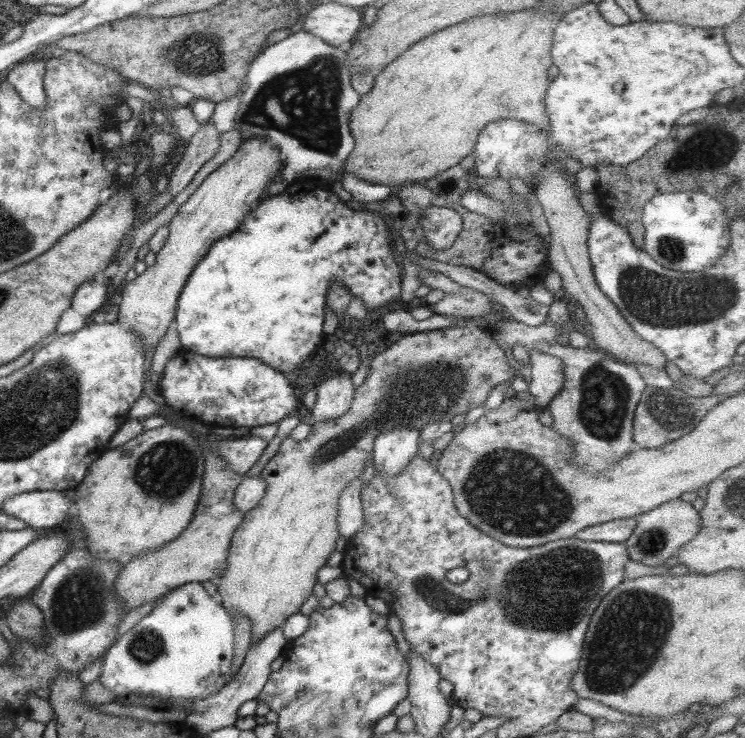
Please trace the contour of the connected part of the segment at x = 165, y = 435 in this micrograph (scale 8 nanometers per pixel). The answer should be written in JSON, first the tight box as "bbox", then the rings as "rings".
{"bbox":[73,423,203,563],"rings":[[[168,423],[144,430],[135,438],[108,449],[89,465],[83,480],[73,489],[77,522],[83,528],[84,550],[96,560],[124,563],[168,544],[193,518],[203,471],[203,452],[199,450],[197,438]]]}

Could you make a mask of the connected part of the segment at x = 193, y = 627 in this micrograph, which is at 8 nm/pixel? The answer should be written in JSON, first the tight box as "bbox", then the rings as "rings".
{"bbox":[97,582,233,716],"rings":[[[200,582],[188,583],[181,585],[167,591],[163,595],[163,599],[160,602],[154,604],[154,608],[133,625],[127,632],[119,635],[116,641],[103,654],[103,660],[101,660],[101,675],[97,682],[109,689],[113,700],[111,702],[119,702],[119,704],[133,704],[138,706],[138,716],[142,713],[153,709],[165,709],[170,707],[188,706],[191,703],[201,700],[207,696],[217,693],[221,687],[226,686],[231,681],[231,663],[233,662],[233,623],[231,622],[231,616],[222,608],[218,601],[213,601],[211,596],[205,592]]]}

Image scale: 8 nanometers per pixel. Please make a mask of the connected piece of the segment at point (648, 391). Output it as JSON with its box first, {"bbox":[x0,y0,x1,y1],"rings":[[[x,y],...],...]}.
{"bbox":[633,386,727,449],"rings":[[[645,386],[634,410],[633,443],[635,447],[654,449],[680,436],[687,435],[689,430],[694,429],[695,425],[699,424],[699,421],[709,412],[709,409],[725,398],[727,396],[721,394],[695,398],[687,396],[681,389],[675,389],[673,386],[669,388]]]}

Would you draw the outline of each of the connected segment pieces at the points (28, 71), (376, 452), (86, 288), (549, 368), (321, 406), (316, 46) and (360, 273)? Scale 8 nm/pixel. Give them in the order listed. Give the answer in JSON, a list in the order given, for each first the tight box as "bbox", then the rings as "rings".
[{"bbox":[4,54,46,110],"rings":[[[37,54],[30,55],[4,73],[6,82],[15,90],[20,100],[35,110],[43,110],[43,105],[46,104],[42,86],[45,61],[45,57],[40,57]]]},{"bbox":[372,427,419,475],"rings":[[[395,427],[377,435],[372,442],[374,472],[397,475],[417,455],[419,431],[411,427]]]},{"bbox":[70,278,107,319],"rings":[[[102,278],[87,281],[79,285],[73,293],[70,308],[90,319],[98,312],[100,306],[104,306],[105,297],[107,297],[107,290]]]},{"bbox":[528,346,563,410],"rings":[[[529,346],[528,358],[529,380],[528,390],[531,394],[531,401],[537,405],[539,410],[546,408],[551,399],[559,392],[563,384],[563,362],[555,356],[546,355],[543,358],[537,353],[537,349]]]},{"bbox":[310,372,353,422],"rings":[[[339,372],[336,375],[329,375],[329,379],[323,380],[316,388],[316,399],[314,406],[310,409],[314,422],[319,420],[333,420],[337,416],[343,416],[347,412],[353,395],[350,374]]]},{"bbox":[234,29,360,183],"rings":[[[302,29],[265,47],[250,63],[245,76],[247,88],[239,95],[234,129],[244,137],[262,138],[279,150],[283,166],[280,182],[292,183],[297,172],[307,168],[329,168],[333,174],[341,168],[354,146],[349,129],[351,110],[357,107],[360,95],[351,88],[351,72],[345,65],[345,47],[331,47]]]},{"bbox":[173,188,401,378],"rings":[[[315,188],[315,190],[301,190],[293,195],[287,192],[273,195],[271,198],[263,200],[257,208],[249,211],[245,216],[245,220],[238,225],[235,232],[231,232],[227,237],[219,238],[207,248],[205,256],[195,264],[195,268],[191,274],[187,276],[181,292],[176,302],[175,316],[173,327],[179,334],[179,343],[182,350],[199,354],[199,356],[209,356],[211,358],[255,358],[261,360],[263,364],[267,364],[276,371],[286,377],[291,378],[291,372],[295,370],[298,364],[303,360],[313,358],[317,351],[323,347],[325,335],[321,331],[323,324],[324,306],[326,304],[327,289],[331,287],[331,283],[339,281],[347,287],[349,295],[356,297],[362,301],[367,310],[377,308],[380,310],[383,304],[393,307],[400,301],[399,292],[401,285],[400,270],[393,259],[390,252],[390,241],[393,242],[395,234],[397,234],[397,222],[395,226],[384,226],[378,213],[368,210],[352,210],[345,206],[343,200],[345,196],[339,190],[324,190],[323,188]]]}]

